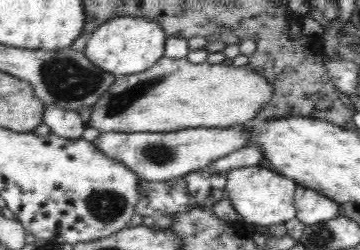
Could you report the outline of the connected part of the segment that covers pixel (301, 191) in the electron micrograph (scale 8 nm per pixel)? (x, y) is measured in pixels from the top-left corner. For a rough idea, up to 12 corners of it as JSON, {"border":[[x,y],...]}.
{"border":[[301,185],[296,217],[305,226],[341,214],[336,200]]}

